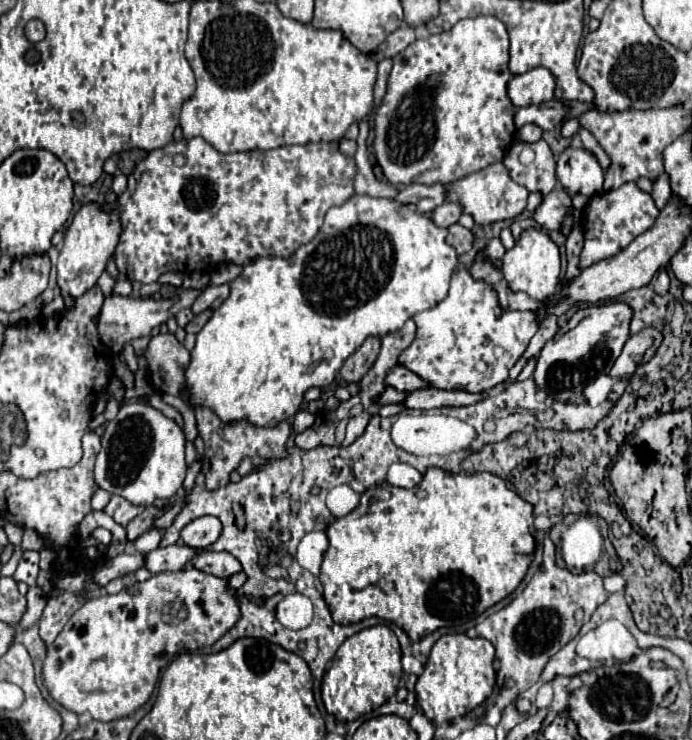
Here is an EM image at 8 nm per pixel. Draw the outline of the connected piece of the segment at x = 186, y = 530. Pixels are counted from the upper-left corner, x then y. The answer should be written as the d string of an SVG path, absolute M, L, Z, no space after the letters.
M199 517L181 529L181 539L187 547L205 549L207 543L215 543L221 535L221 523L217 517Z

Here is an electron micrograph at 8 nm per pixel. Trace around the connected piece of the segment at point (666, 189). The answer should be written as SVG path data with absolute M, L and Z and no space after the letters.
M663 173L655 183L653 183L653 191L651 197L657 205L657 209L663 209L667 205L667 201L671 199L671 187L669 187L669 177Z

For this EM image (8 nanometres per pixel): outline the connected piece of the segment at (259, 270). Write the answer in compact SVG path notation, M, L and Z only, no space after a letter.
M355 193L341 207L331 207L325 215L325 221L323 221L319 233L309 243L301 245L291 257L287 257L287 259L285 257L261 257L255 263L245 265L241 275L235 281L231 281L231 285L229 285L231 295L213 313L213 317L205 323L205 327L197 333L197 343L195 343L195 349L191 351L191 365L185 373L187 391L191 397L189 405L193 405L193 401L195 401L197 405L211 407L223 421L245 419L259 427L275 427L279 421L291 419L299 411L305 391L311 387L329 385L335 379L335 375L339 373L345 359L349 355L353 355L367 337L371 337L371 335L383 337L391 331L397 331L415 313L433 309L435 305L439 305L439 301L443 301L443 297L447 297L449 277L457 269L457 253L447 243L447 233L449 233L449 229L437 227L431 221L431 213L417 213L415 205L405 205L395 199L377 199L377 197Z

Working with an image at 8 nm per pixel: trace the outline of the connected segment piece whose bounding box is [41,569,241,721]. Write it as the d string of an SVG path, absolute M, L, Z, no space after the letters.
M197 569L153 575L117 595L85 601L47 647L43 685L59 705L77 715L89 713L95 721L127 717L151 697L161 669L175 655L213 645L239 615L227 579Z

